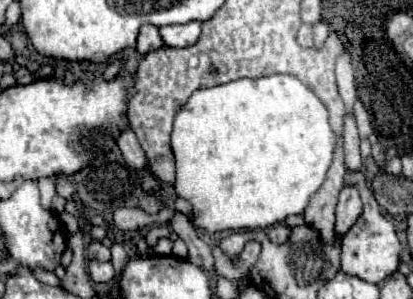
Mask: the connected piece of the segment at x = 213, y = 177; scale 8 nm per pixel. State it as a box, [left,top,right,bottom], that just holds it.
[171,75,337,233]

